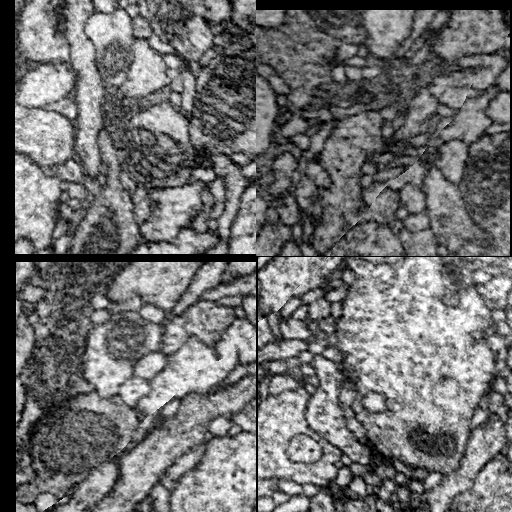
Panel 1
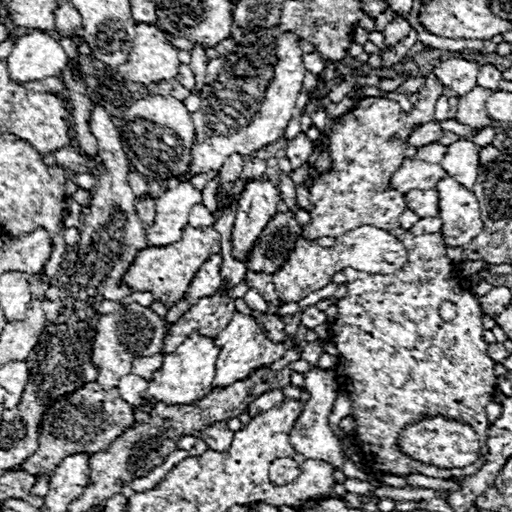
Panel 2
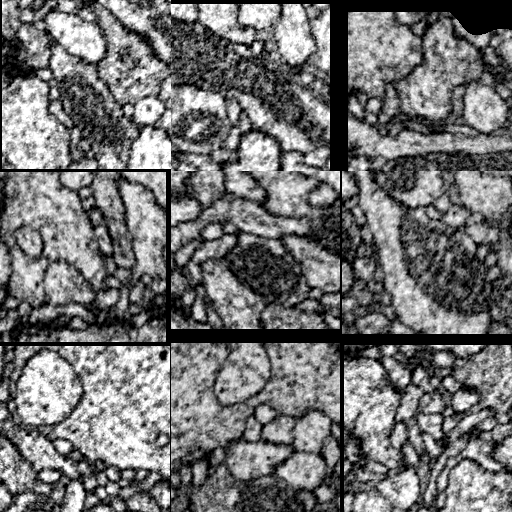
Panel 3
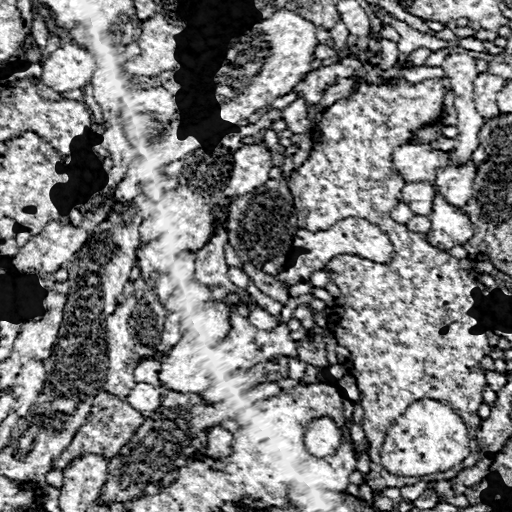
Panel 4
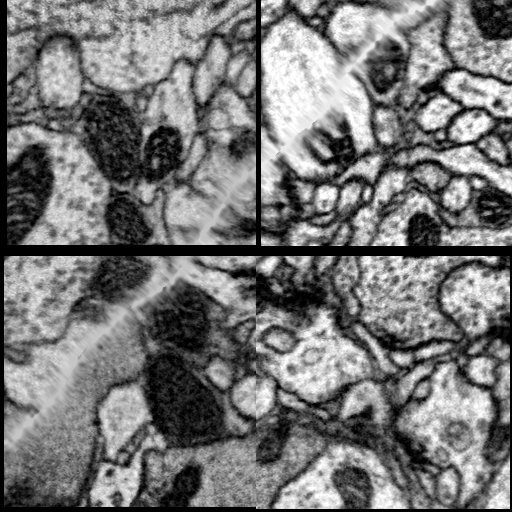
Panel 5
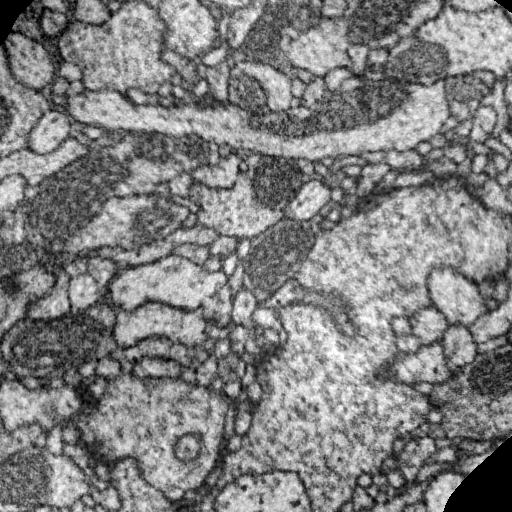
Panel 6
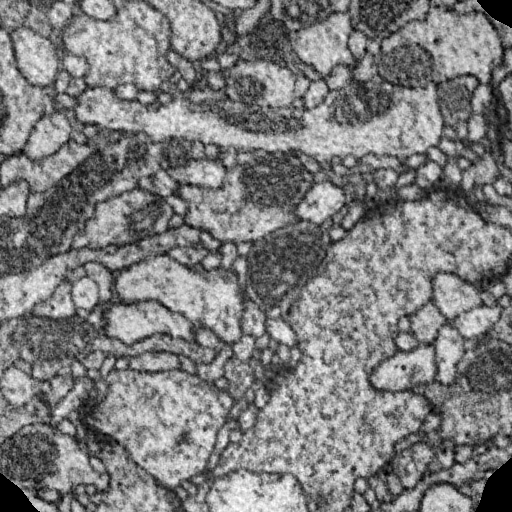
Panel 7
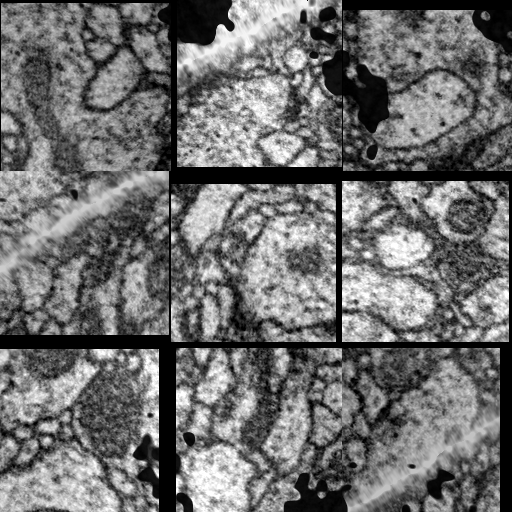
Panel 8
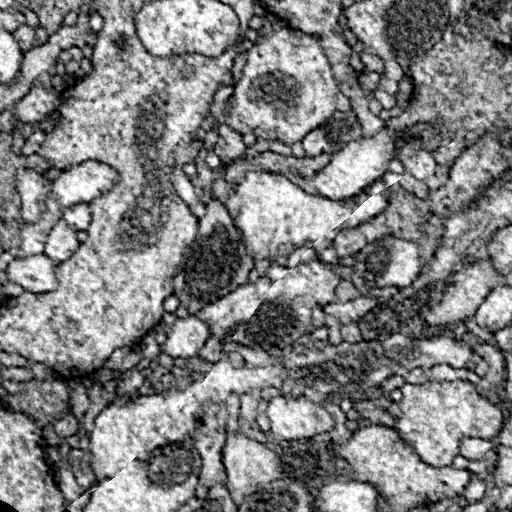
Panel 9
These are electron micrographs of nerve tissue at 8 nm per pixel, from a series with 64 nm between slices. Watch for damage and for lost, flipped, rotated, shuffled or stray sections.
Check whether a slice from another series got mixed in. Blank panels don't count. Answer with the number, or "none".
5

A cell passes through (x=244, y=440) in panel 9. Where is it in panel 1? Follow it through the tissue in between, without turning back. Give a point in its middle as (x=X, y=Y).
(x=148, y=73)

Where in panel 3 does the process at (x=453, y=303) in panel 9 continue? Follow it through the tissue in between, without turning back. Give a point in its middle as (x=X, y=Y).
(x=220, y=15)

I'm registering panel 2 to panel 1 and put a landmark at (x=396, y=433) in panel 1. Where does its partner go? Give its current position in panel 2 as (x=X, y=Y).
(x=399, y=440)

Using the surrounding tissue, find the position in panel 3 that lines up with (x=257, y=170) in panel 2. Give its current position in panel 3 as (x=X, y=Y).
(x=359, y=278)

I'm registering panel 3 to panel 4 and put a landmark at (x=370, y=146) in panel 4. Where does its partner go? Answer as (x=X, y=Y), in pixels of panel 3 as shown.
(x=335, y=395)

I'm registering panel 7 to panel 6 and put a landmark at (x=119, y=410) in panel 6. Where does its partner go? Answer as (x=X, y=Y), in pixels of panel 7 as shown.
(x=120, y=399)

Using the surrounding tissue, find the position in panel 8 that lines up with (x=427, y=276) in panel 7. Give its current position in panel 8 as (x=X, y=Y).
(x=246, y=147)

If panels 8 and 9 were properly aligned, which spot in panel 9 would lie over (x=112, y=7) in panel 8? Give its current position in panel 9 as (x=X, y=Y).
(x=49, y=254)

